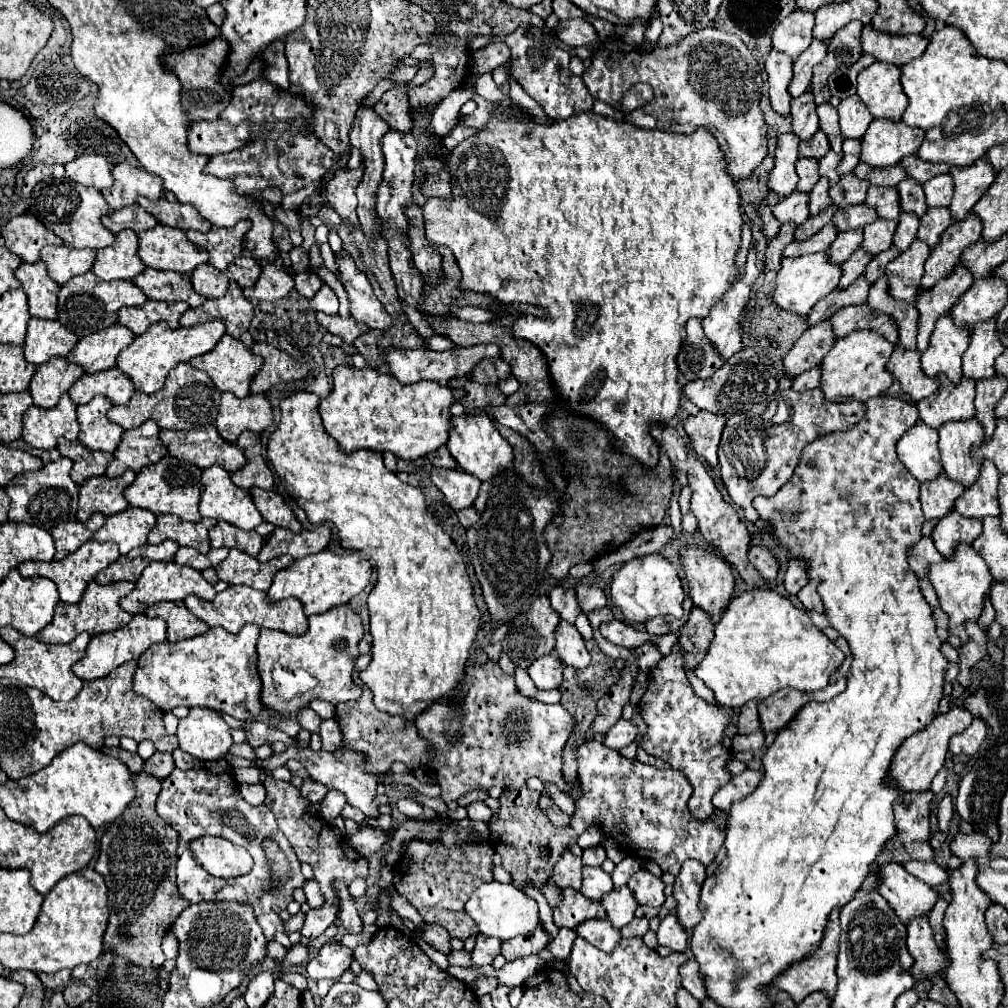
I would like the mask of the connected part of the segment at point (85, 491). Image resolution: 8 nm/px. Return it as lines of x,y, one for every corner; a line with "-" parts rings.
126,470
120,478
88,478
80,484
80,500
78,500
78,522
86,522
94,512
100,512
104,516
112,516
118,512
124,512
128,508
126,498
122,496
122,490
134,482
136,474
132,470

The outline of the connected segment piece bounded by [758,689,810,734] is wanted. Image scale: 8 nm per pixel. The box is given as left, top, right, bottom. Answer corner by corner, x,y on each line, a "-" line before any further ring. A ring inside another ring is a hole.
794,689
786,692
780,690
778,694
762,700
758,706
762,732
768,734
772,730
782,730
794,718
794,714
806,704
807,696
804,694
810,694
810,692
798,692
-
803,701
805,701
804,704

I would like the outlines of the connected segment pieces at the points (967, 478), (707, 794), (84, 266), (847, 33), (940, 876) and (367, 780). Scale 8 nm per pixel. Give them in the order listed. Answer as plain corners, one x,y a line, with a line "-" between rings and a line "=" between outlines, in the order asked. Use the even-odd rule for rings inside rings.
976,418
966,422
946,422
938,432
938,448
946,476
962,482
966,488
972,486
980,472
980,466
972,458
972,450
984,440
982,424
=
678,644
650,672
648,688
640,700
640,710
646,722
646,734
638,740
638,744
648,754
660,756
670,762
674,770
684,772
694,790
688,808
694,818
706,820
714,814
714,792
732,778
726,766
734,758
734,752
728,752
728,748
722,746
724,730
732,718
732,710
722,708
718,704
710,704
694,694
684,674
684,656
=
46,246
40,252
40,260
44,260
48,276
56,284
68,282
72,276
86,274
94,262
94,250
74,250
68,246
=
850,22
844,28
840,28
828,42
828,58
836,60
842,54
848,54
852,66
862,56
862,44
860,44
862,28
864,28
862,22
=
906,860
906,862
902,862
902,866
906,868
906,872
916,876
930,888
938,888
940,884
944,884
948,880
948,872
934,860
=
288,746
284,754
273,754
270,760
256,759
257,764
262,764
264,768
278,768
282,764
286,764
286,760
296,758
298,762
302,762
302,766
306,768
306,772
320,784
328,786
328,790
338,790
348,798
348,804
362,810
362,814
370,820
370,818
378,818
380,810
376,804
376,786
378,786
378,778
370,772
364,770
364,758
358,752
352,750
336,750
336,752
314,752
310,748
296,748
296,746

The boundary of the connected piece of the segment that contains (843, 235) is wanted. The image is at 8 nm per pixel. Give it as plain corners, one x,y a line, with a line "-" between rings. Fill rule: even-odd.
862,228
858,230
846,230
846,232
840,232
838,238
832,242
832,246
828,248
828,254
830,254
830,260
832,262
846,262
852,252
856,252
862,244

